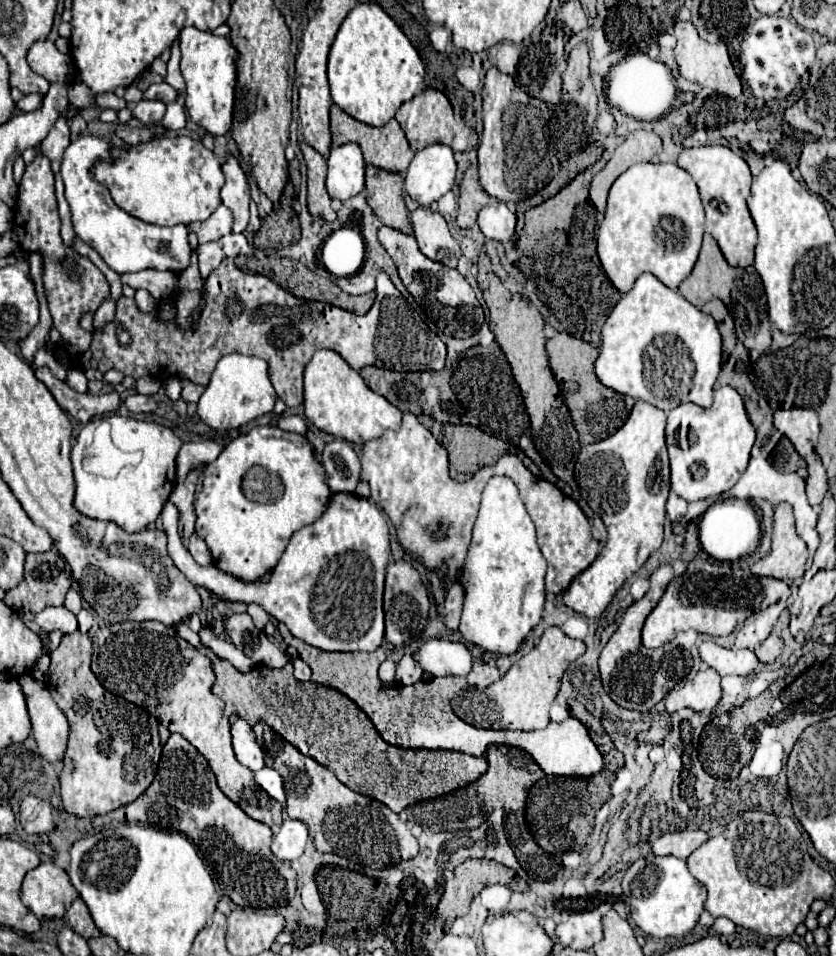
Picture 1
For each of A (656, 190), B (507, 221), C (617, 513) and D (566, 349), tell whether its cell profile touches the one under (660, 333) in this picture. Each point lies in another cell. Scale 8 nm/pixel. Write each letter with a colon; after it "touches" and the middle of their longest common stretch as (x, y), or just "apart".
A: touches (656, 278)
B: apart
C: touches (652, 404)
D: touches (604, 384)

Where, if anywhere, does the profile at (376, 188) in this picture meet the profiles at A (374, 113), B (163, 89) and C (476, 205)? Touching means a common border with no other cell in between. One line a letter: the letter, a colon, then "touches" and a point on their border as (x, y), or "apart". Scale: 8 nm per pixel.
A: apart
B: apart
C: apart

